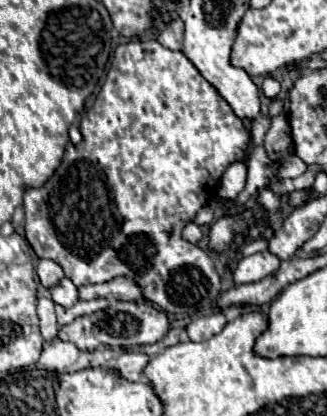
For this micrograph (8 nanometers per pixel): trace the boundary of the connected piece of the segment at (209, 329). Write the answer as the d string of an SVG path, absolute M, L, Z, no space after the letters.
M211 313L205 317L199 317L197 321L187 325L187 335L191 341L205 341L209 337L213 337L215 333L219 333L225 327L227 319L223 317L223 313Z

